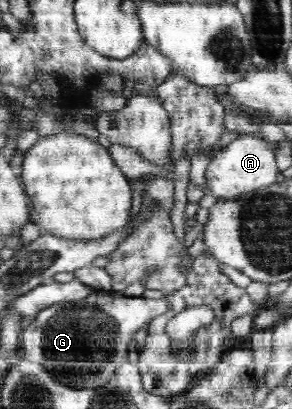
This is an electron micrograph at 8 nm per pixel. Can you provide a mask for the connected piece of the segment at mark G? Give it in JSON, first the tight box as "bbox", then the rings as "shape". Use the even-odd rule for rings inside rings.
{"bbox":[20,291,170,388],"shape":[[[99,291],[89,294],[85,299],[79,301],[66,301],[62,303],[56,303],[54,305],[54,309],[45,312],[37,312],[37,315],[33,317],[30,321],[27,321],[25,325],[22,327],[22,331],[20,332],[20,342],[22,343],[22,348],[24,348],[24,354],[26,354],[26,360],[30,360],[30,362],[34,362],[34,360],[40,360],[40,364],[45,366],[45,370],[48,370],[50,377],[56,376],[56,382],[62,382],[64,385],[69,386],[70,388],[100,388],[100,386],[96,386],[96,384],[102,384],[102,380],[100,378],[112,378],[116,372],[116,368],[126,360],[128,356],[128,348],[130,348],[130,340],[132,340],[132,336],[136,336],[136,332],[138,330],[142,330],[144,326],[148,326],[151,320],[154,320],[156,316],[160,316],[164,314],[166,310],[170,308],[168,305],[168,301],[166,299],[150,299],[143,296],[140,297],[127,297],[124,294],[120,294],[116,291]],[[54,368],[64,368],[64,370],[70,370],[68,374],[70,376],[66,376],[66,374],[58,374]]]}

